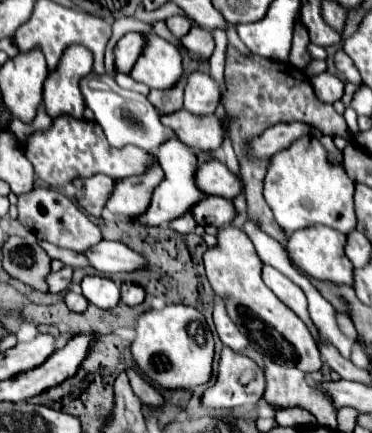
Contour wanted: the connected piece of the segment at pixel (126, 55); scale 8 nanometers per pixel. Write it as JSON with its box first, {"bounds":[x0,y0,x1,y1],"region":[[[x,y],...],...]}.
{"bounds":[114,33,144,73],"region":[[[126,33],[114,47],[116,73],[130,73],[142,47],[144,47],[144,37],[140,33]]]}

